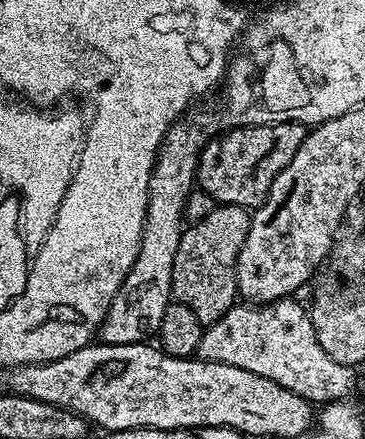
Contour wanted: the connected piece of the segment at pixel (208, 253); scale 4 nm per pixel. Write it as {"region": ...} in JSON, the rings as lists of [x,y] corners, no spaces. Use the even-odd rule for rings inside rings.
{"region":[[[215,204],[204,219],[183,228],[180,247],[172,267],[172,297],[177,304],[192,307],[203,326],[220,319],[238,297],[238,256],[248,235],[251,214],[238,205]]]}

